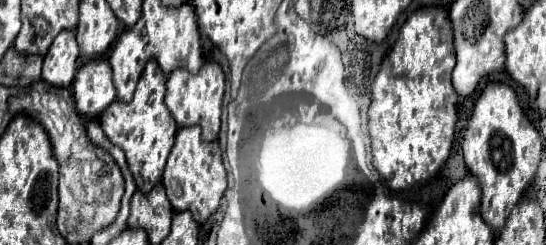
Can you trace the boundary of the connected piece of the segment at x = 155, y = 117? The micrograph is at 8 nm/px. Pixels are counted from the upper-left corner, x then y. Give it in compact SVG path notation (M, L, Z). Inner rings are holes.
M150 60L138 80L132 102L116 100L112 102L112 106L108 106L108 110L100 114L100 126L104 134L110 138L112 144L124 150L128 168L134 174L136 186L138 190L144 190L144 192L152 190L154 184L160 182L164 162L172 150L174 136L178 130L176 120L172 118L172 114L168 114L168 106L164 106L164 90L166 90L164 84L166 84L164 72L160 70L156 60Z

